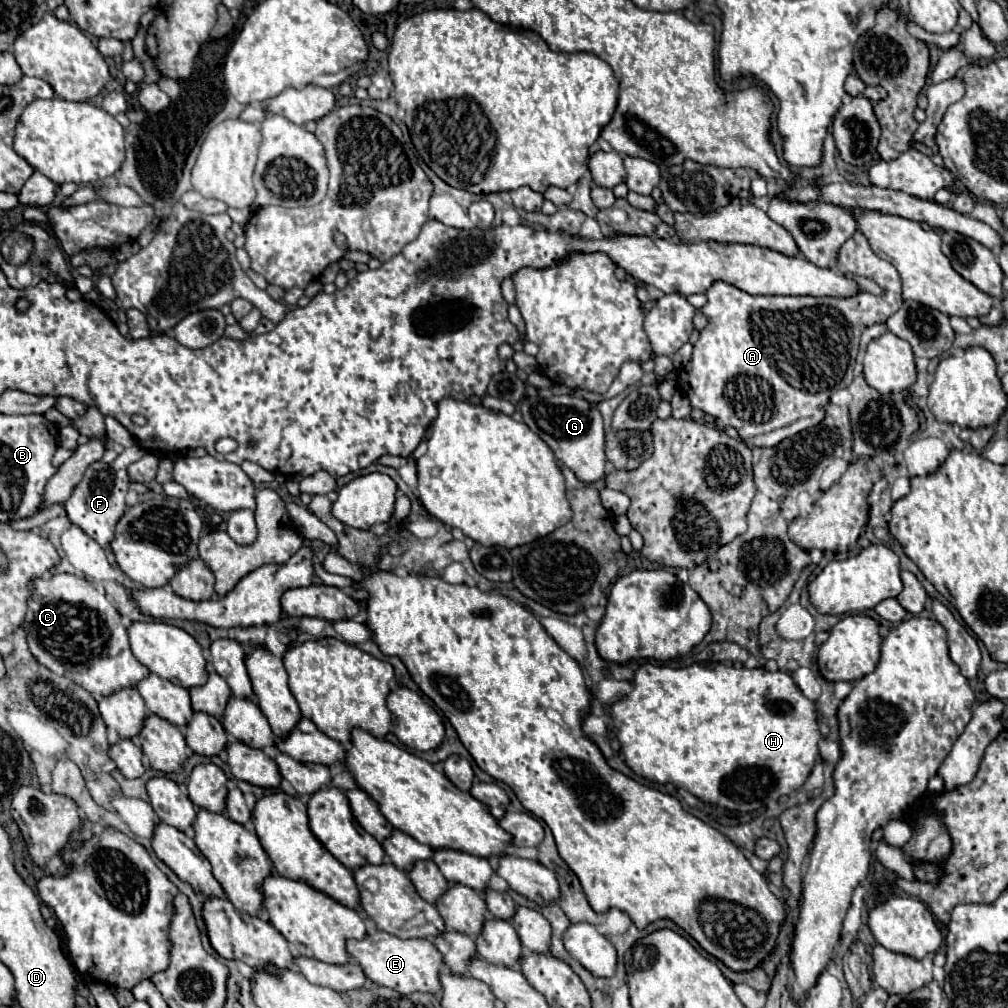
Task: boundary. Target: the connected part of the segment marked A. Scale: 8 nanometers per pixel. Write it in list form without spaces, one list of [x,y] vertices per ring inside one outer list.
[[[857,230],[837,254],[837,270],[841,274],[867,276],[877,282],[883,292],[879,296],[861,290],[855,296],[831,298],[831,296],[751,296],[731,284],[715,282],[705,294],[707,304],[701,312],[707,316],[707,326],[701,330],[699,340],[693,346],[691,362],[679,370],[677,388],[689,398],[691,408],[699,408],[715,418],[715,426],[725,430],[733,426],[749,448],[777,446],[783,438],[795,436],[819,424],[825,416],[829,396],[837,388],[847,388],[853,380],[853,366],[859,350],[861,332],[875,324],[885,322],[903,304],[901,276],[897,270],[873,254],[869,240]]]

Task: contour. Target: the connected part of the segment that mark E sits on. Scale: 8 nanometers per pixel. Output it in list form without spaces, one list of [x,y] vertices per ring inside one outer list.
[[[387,932],[367,934],[363,940],[347,940],[347,952],[353,962],[357,962],[365,976],[379,984],[397,990],[399,994],[411,992],[431,992],[437,994],[441,990],[439,970],[443,968],[441,952],[427,938],[397,938]]]

